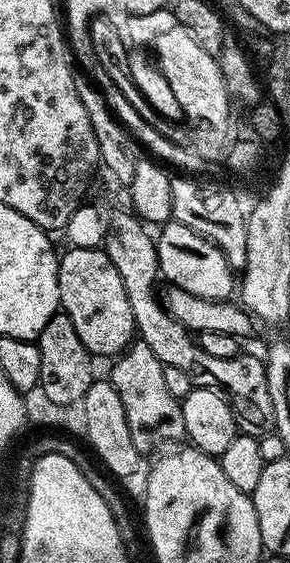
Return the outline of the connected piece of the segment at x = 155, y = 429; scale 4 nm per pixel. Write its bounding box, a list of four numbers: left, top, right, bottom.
[107,341,185,452]

